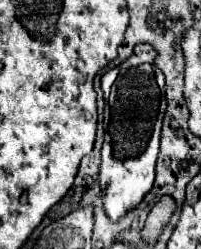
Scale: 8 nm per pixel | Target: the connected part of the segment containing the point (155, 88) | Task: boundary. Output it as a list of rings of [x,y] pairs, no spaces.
[[[137,44],[125,62],[101,76],[101,88],[105,92],[105,142],[101,148],[99,184],[105,192],[103,208],[111,222],[119,222],[129,210],[137,208],[153,188],[159,134],[167,106],[165,78],[153,64],[155,54],[149,44]]]

